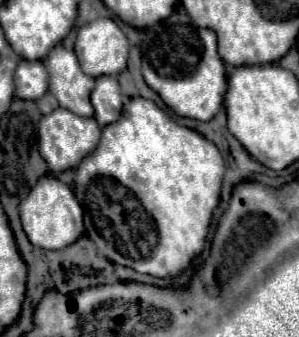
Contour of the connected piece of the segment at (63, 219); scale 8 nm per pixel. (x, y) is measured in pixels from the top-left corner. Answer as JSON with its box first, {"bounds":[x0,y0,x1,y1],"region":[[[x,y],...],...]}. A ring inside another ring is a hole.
{"bounds":[19,175,83,249],"region":[[[45,175],[43,179],[39,179],[39,183],[29,191],[27,199],[23,199],[23,203],[19,205],[19,213],[21,213],[21,223],[29,241],[37,247],[63,249],[75,243],[83,235],[83,211],[71,187],[51,175]]]}

